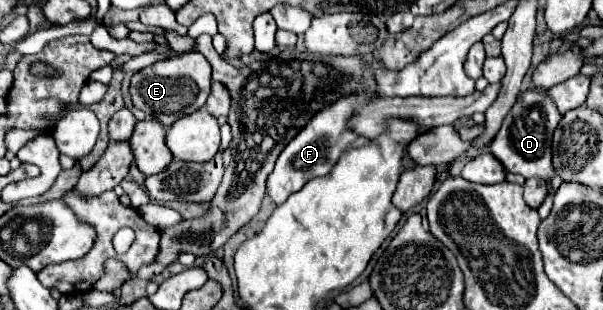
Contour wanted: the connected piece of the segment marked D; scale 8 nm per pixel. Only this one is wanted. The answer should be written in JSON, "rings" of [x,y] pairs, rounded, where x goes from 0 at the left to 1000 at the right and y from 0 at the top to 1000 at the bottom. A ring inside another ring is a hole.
{"rings":[[[877,284],[857,316],[851,348],[837,374],[831,419],[824,426],[821,452],[811,471],[818,503],[837,535],[841,555],[864,561],[871,574],[887,568],[887,574],[897,574],[907,587],[910,626],[907,626],[904,652],[891,671],[897,703],[907,703],[914,684],[914,665],[917,665],[917,606],[910,594],[914,574],[920,568],[917,529],[914,529],[914,445],[917,445],[917,426],[920,426],[927,387],[930,387],[930,368],[927,368],[924,342],[917,342],[917,323],[907,310],[907,290]]]}

